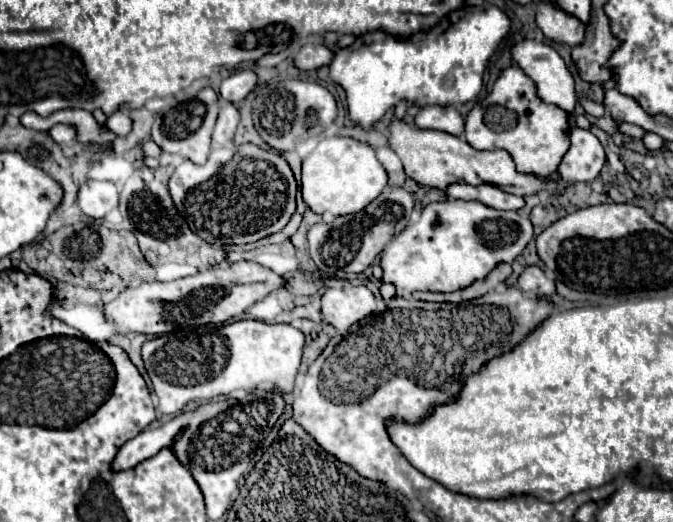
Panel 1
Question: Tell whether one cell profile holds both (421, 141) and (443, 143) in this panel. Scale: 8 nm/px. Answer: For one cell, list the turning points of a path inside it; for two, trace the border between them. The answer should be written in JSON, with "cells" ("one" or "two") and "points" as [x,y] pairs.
{"cells":"one","points":[[432,143]]}

